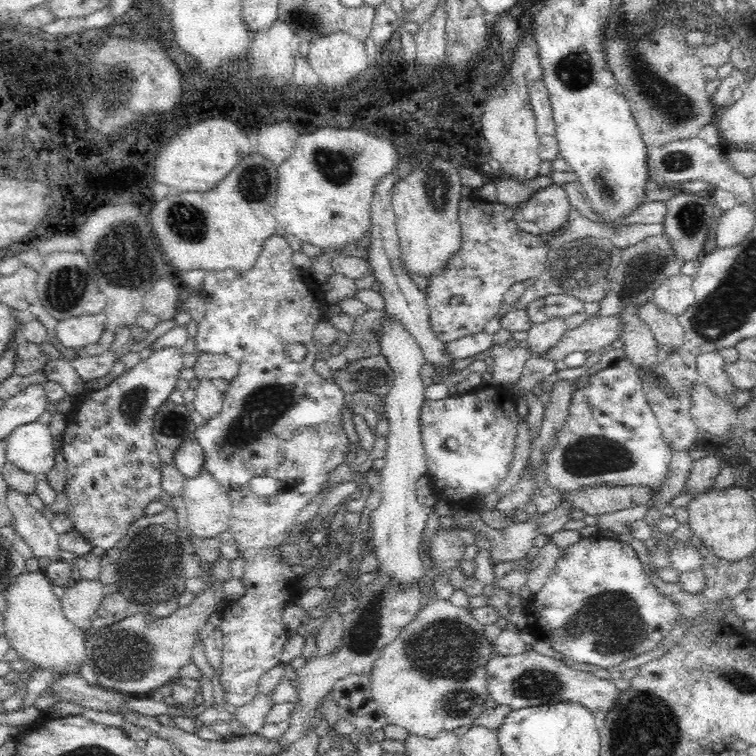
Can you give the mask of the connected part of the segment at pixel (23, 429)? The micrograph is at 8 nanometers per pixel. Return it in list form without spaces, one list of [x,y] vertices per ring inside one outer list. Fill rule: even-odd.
[[[30,422],[15,428],[6,441],[5,457],[24,472],[47,472],[55,463],[54,425]]]

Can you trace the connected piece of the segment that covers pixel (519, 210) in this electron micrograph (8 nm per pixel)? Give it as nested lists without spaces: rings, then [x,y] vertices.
[[[552,184],[514,206],[513,219],[520,230],[532,234],[556,233],[566,226],[573,192],[569,187]]]

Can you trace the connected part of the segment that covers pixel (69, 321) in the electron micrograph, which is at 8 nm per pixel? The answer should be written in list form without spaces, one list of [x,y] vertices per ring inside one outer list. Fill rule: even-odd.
[[[103,313],[80,315],[57,320],[56,340],[66,348],[79,348],[98,342],[99,336],[106,331],[106,317]]]

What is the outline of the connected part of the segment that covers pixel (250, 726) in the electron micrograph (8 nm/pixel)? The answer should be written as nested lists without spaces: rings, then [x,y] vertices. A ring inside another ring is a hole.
[[[272,691],[264,692],[264,694],[257,693],[248,704],[237,707],[234,715],[242,725],[240,737],[256,735],[264,726],[268,711],[274,706],[271,694]]]

